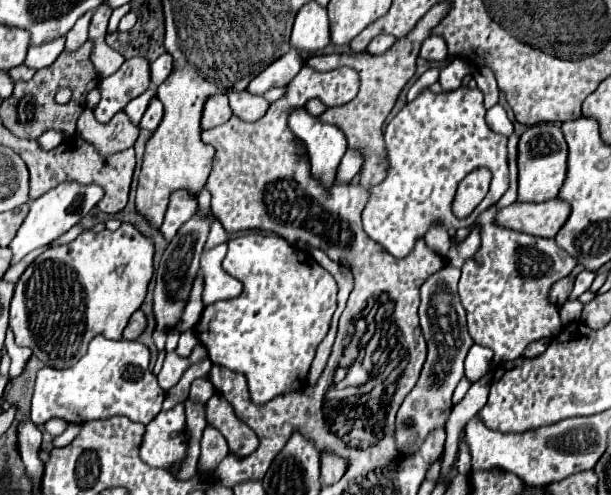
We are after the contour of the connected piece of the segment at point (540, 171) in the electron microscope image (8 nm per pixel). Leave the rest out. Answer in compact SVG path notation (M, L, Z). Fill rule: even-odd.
M540 123L522 133L518 145L518 169L518 201L540 203L558 197L568 169L568 145L560 125Z

